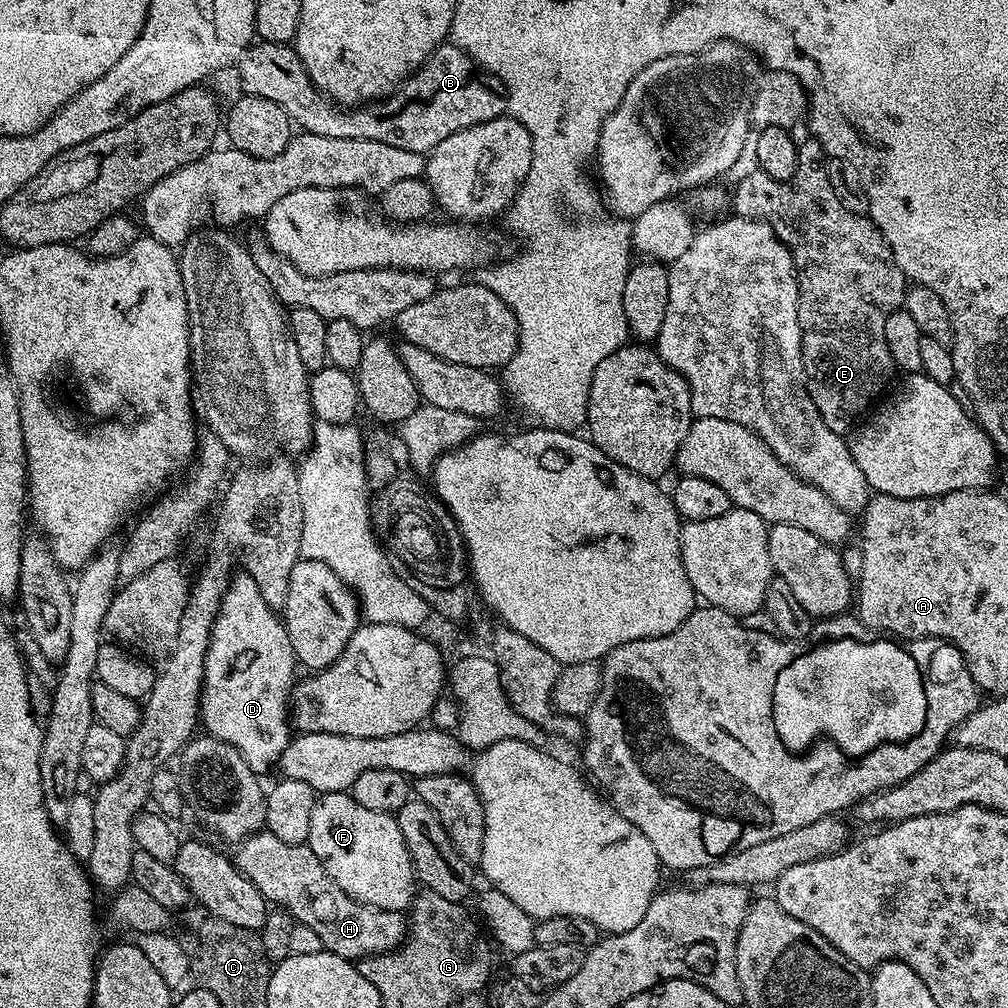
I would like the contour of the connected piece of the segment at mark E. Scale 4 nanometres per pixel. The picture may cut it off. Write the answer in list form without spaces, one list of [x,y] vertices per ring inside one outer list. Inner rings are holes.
[[[801,163],[786,182],[772,187],[774,188],[769,192],[764,192],[762,181],[756,180],[751,184],[748,180],[740,180],[736,184],[736,197],[733,200],[731,197],[730,204],[731,207],[732,204],[736,207],[733,208],[735,215],[755,214],[759,219],[765,220],[792,254],[800,282],[798,322],[808,393],[818,414],[822,414],[822,422],[826,422],[830,430],[844,434],[857,423],[861,413],[889,387],[888,379],[894,373],[894,365],[890,350],[886,350],[884,327],[888,315],[905,303],[906,278],[898,262],[894,262],[894,254],[878,226],[867,215],[850,210],[840,201],[838,194],[834,194],[834,186],[830,186],[830,178],[823,167],[815,168],[812,164]]]

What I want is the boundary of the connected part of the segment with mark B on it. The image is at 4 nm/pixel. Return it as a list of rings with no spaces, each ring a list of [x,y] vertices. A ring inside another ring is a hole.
[[[256,42],[240,57],[240,84],[243,91],[250,96],[266,98],[284,108],[288,119],[297,129],[310,134],[322,134],[326,138],[362,138],[370,142],[386,142],[388,146],[398,146],[402,150],[414,150],[427,154],[438,146],[450,134],[458,134],[458,130],[466,130],[475,124],[497,120],[505,115],[508,98],[504,95],[504,84],[497,76],[490,76],[481,70],[476,61],[468,57],[462,48],[451,42],[445,42],[432,53],[430,59],[412,73],[396,91],[387,96],[373,100],[367,104],[352,106],[345,110],[335,100],[328,99],[319,88],[314,86],[306,66],[298,58],[295,47],[286,44],[266,44]]]

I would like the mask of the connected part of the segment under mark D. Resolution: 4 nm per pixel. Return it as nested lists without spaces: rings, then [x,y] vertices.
[[[239,575],[229,579],[220,600],[220,611],[212,623],[212,637],[204,663],[204,685],[200,687],[199,723],[207,735],[217,736],[237,748],[250,770],[264,774],[267,768],[275,769],[279,765],[280,755],[290,741],[290,697],[297,679],[298,661],[277,609],[266,602],[254,578]]]

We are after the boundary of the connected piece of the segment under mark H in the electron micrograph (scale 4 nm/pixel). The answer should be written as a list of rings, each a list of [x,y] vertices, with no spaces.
[[[267,830],[253,832],[235,845],[234,863],[263,894],[269,905],[285,908],[297,925],[314,930],[327,951],[356,962],[365,956],[392,952],[408,938],[409,917],[404,912],[382,910],[350,898],[326,874],[319,858],[307,844],[282,842]]]

